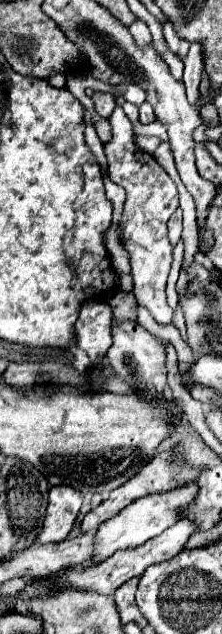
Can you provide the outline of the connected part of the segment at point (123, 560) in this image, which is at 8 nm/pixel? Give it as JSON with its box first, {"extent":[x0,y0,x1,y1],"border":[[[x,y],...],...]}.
{"extent":[63,520,195,594],"border":[[[179,520],[175,522],[175,526],[169,526],[163,534],[159,534],[157,538],[151,538],[151,542],[145,542],[143,546],[139,548],[133,548],[133,550],[121,550],[121,552],[115,552],[111,558],[107,558],[105,562],[101,562],[99,566],[93,566],[91,570],[85,570],[85,572],[63,572],[63,578],[65,582],[77,586],[77,588],[83,588],[83,590],[91,590],[91,592],[97,592],[97,594],[113,594],[119,586],[123,586],[127,580],[143,574],[143,570],[147,566],[153,566],[153,564],[159,564],[159,562],[165,562],[165,560],[171,560],[175,554],[179,554],[179,550],[183,548],[183,544],[187,542],[187,536],[195,530],[195,524],[191,520]]]}

